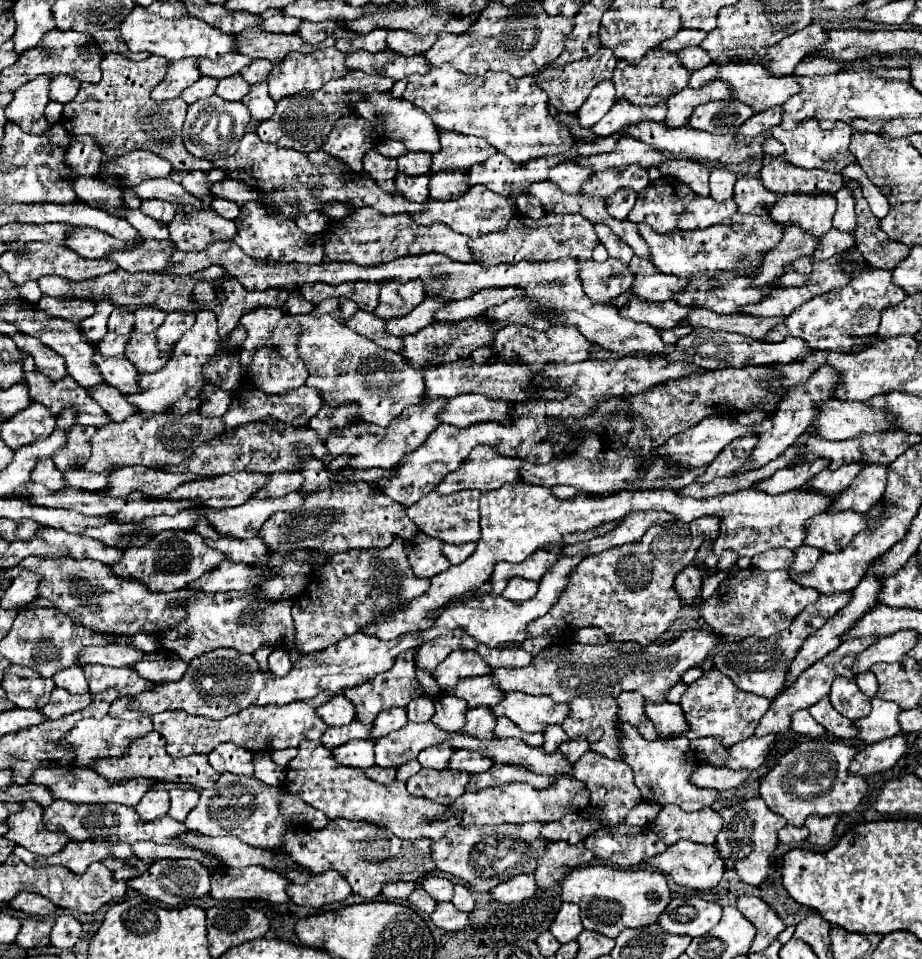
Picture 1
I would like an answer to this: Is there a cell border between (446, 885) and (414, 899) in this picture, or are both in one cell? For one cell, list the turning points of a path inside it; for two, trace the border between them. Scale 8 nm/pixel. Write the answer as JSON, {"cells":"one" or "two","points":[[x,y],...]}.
{"cells":"two","points":[[420,884],[422,885],[422,888],[424,888],[424,890],[437,903]]}

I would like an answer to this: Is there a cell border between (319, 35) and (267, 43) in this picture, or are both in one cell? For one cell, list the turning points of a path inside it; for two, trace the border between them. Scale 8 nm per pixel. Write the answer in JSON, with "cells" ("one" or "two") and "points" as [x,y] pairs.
{"cells":"two","points":[[294,33],[295,35],[301,36],[302,40],[306,41],[306,44],[311,44]]}

